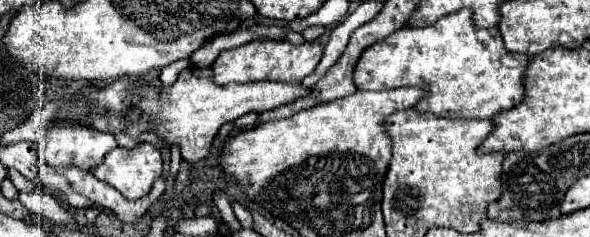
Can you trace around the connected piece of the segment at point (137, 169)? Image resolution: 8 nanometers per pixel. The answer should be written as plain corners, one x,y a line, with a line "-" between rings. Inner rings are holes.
140,142
136,148
114,148
104,156
102,164
98,164
92,170
92,174
98,180
102,180
102,182
110,184
112,188
116,188
124,198
138,200
138,198
146,196
148,190
152,188
154,180
160,178
160,174
162,174
162,156
160,156
160,150
152,144
148,144
148,142

